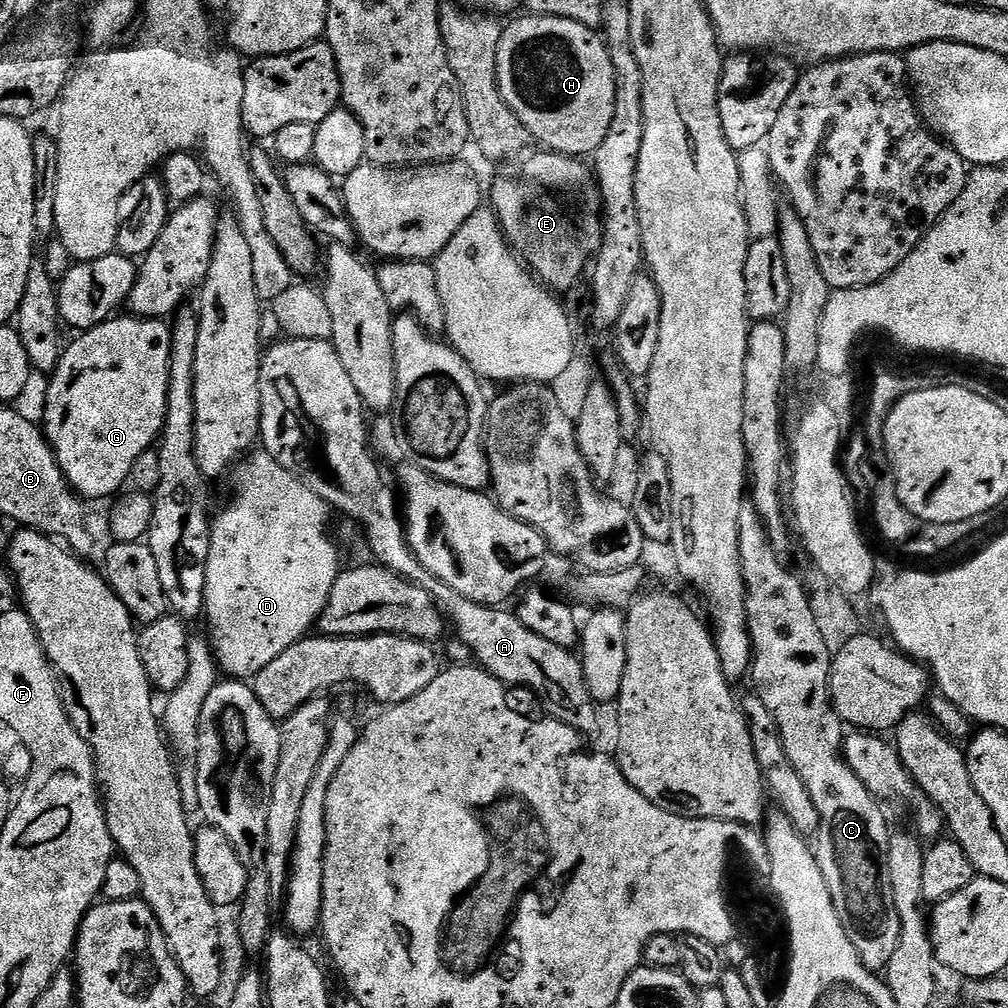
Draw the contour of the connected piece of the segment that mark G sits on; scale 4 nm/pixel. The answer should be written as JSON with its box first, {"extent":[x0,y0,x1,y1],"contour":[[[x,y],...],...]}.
{"extent":[42,315,172,501],"contour":[[[113,315],[111,318],[102,321],[98,326],[81,331],[77,335],[80,337],[69,348],[67,345],[61,351],[60,360],[56,363],[55,370],[50,373],[48,393],[45,398],[45,416],[42,423],[44,436],[56,456],[57,464],[61,468],[61,474],[67,480],[71,491],[87,498],[89,501],[115,497],[128,484],[130,466],[134,466],[134,461],[138,459],[138,454],[149,451],[159,441],[160,434],[164,430],[164,419],[166,418],[166,394],[168,393],[170,346],[172,345],[171,327],[163,319],[146,320],[143,316],[120,315]]]}

